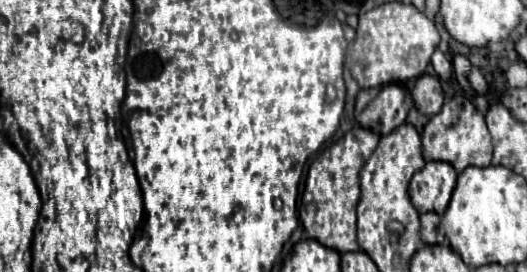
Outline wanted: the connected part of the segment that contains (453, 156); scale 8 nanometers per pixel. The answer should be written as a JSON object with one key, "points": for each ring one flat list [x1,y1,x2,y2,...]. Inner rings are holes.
{"points":[[461,94,447,100,439,114,431,116,423,130,423,158,429,160,443,160,455,166,457,172,465,170,467,166,489,166,493,156,491,136,485,124,485,116,473,106,473,102]]}

